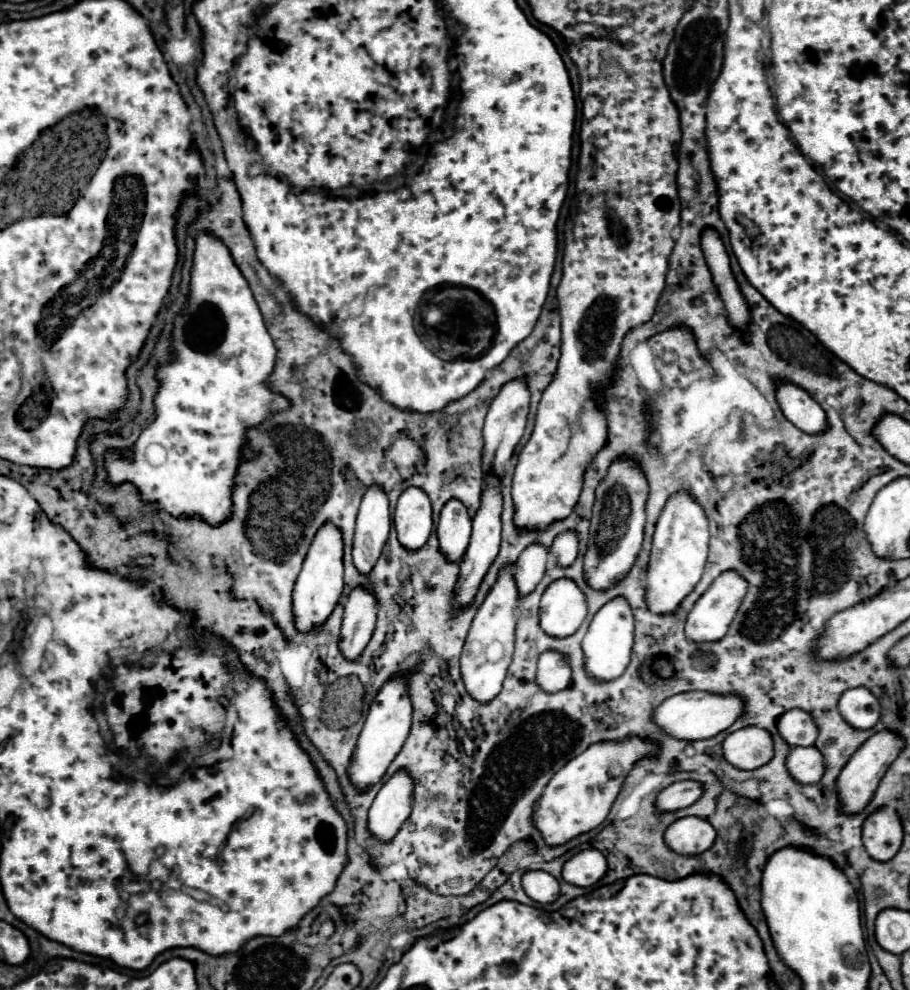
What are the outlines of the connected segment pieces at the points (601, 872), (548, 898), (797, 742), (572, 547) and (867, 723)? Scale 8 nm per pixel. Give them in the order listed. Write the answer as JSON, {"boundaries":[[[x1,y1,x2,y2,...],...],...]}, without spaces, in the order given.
{"boundaries":[[[589,848,567,860,567,864,563,866,563,880,573,886,587,888,599,882,605,876,605,872,607,872,605,856,599,850]],[[541,870,523,874,523,890,531,900,539,904,549,904,559,898,559,882]],[[789,710,779,718,779,736,789,746,813,746,817,738,817,726,813,726,813,718,803,710]],[[565,532,565,534,559,534,553,542,553,546,549,548,549,552,557,558,557,564,561,568,567,568,575,562,577,558,577,552,579,552,579,546,577,546,577,534,573,532]],[[853,688,841,694,839,714,849,726,857,730,869,730,879,720,879,702,873,698,873,694,869,694,869,690]]]}

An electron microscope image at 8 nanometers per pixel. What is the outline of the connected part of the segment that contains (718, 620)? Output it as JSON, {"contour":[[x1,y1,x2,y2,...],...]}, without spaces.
{"contour":[[733,570,721,574,713,582,713,586,695,602,693,610,689,612,687,622,685,622,687,640,689,642,717,642,717,640,721,640,727,634,733,614,737,612,737,606,741,604,743,596,745,596,745,580,739,574,733,574]]}

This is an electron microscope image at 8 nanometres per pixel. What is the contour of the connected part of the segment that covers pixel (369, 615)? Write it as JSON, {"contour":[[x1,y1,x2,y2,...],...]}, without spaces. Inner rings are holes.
{"contour":[[353,590,353,594,349,594,339,640,339,650,345,660,359,660,365,646,369,644,377,618,375,606,375,596,365,594,365,590]]}

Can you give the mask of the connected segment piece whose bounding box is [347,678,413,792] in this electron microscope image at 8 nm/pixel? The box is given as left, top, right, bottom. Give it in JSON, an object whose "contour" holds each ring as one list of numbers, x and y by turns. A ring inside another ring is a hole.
{"contour":[[393,678,393,682,385,682,385,686,381,688,381,692,377,694,377,698,373,700,373,704,369,708,369,716,365,720,365,726,359,734,355,752,349,762,347,774,349,774,349,782,355,786,355,790,367,792,371,786,375,786,383,778,389,764,401,750,405,738,409,736,411,712,413,712,413,708,411,708,409,696,405,694,405,682,401,682,401,678]]}

